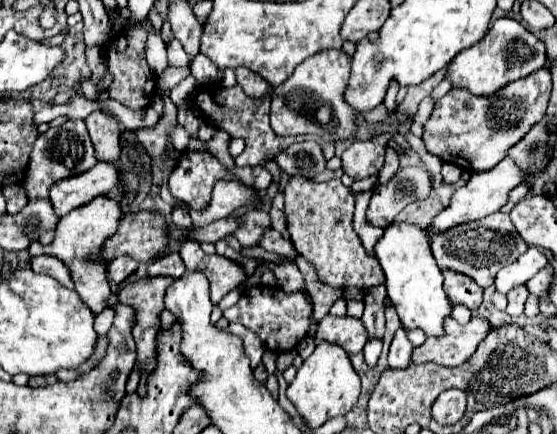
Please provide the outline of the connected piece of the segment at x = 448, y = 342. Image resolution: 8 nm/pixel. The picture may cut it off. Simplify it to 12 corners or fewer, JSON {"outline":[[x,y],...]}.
{"outline":[[446,318],[442,338],[414,348],[414,364],[460,366],[474,354],[490,322],[466,326]]}

